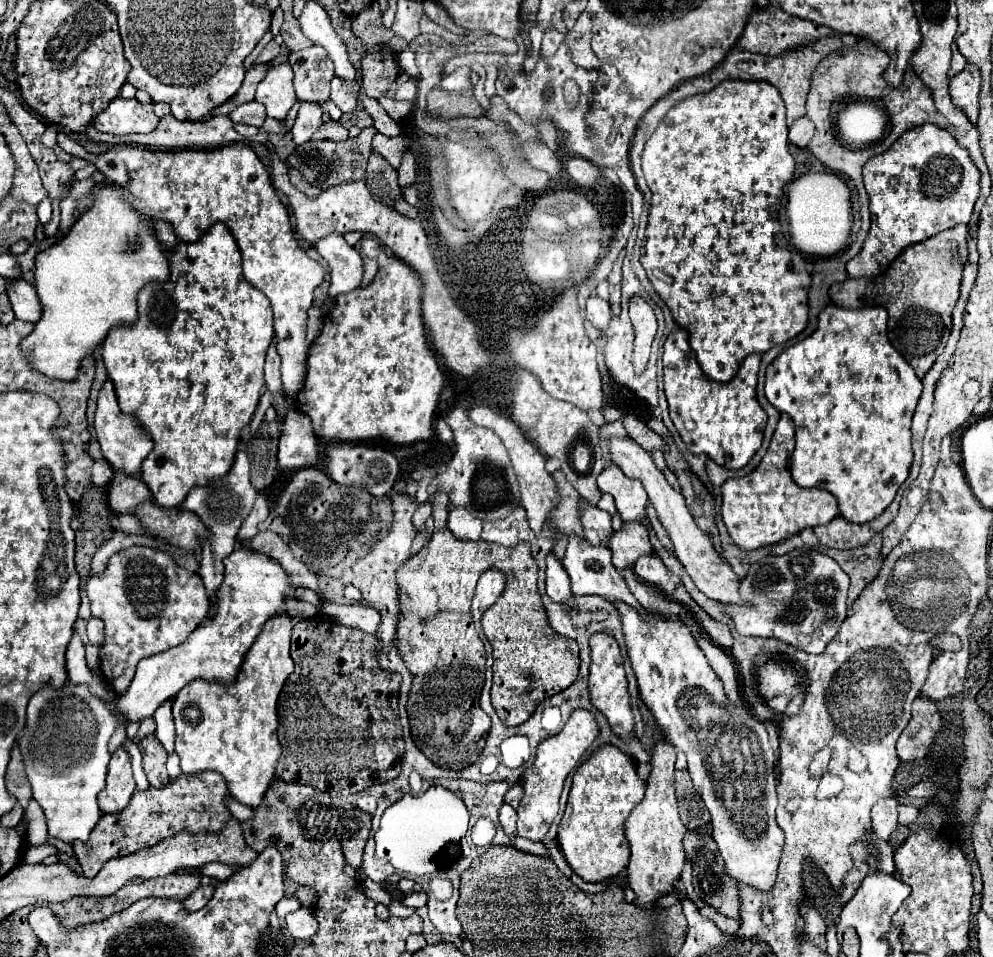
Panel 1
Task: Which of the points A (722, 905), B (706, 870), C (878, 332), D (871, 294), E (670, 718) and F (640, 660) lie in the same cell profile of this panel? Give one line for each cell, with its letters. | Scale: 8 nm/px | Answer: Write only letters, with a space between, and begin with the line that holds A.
A B
C
D
E F

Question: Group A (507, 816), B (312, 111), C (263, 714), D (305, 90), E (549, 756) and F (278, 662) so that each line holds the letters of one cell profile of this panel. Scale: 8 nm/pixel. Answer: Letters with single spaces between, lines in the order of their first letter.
A
B
C F
D
E

